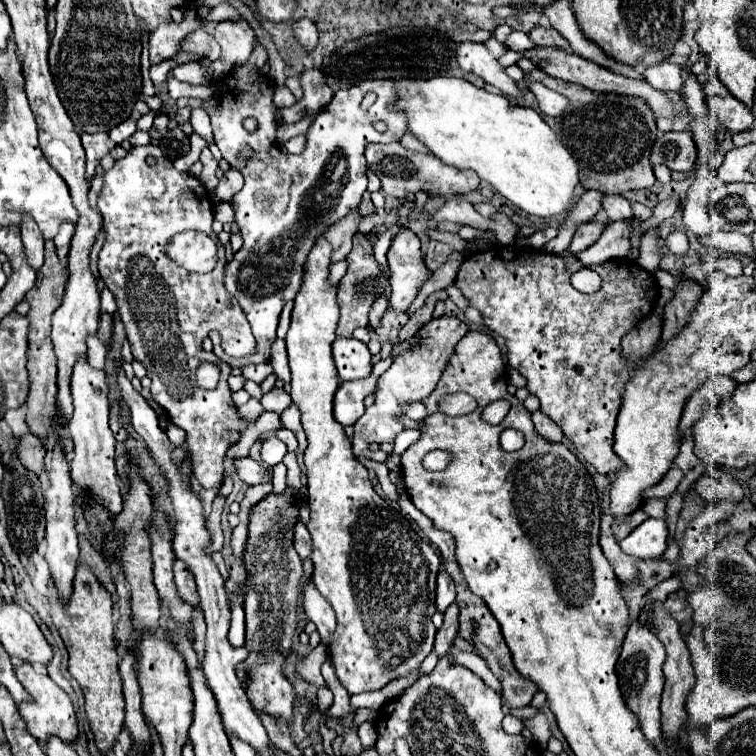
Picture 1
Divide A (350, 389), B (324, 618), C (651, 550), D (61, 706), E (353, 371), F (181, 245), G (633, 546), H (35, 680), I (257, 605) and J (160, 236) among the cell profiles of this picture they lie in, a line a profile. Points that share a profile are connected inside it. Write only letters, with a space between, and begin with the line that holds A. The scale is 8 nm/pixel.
A
B
C G
D H
E
F
I
J

